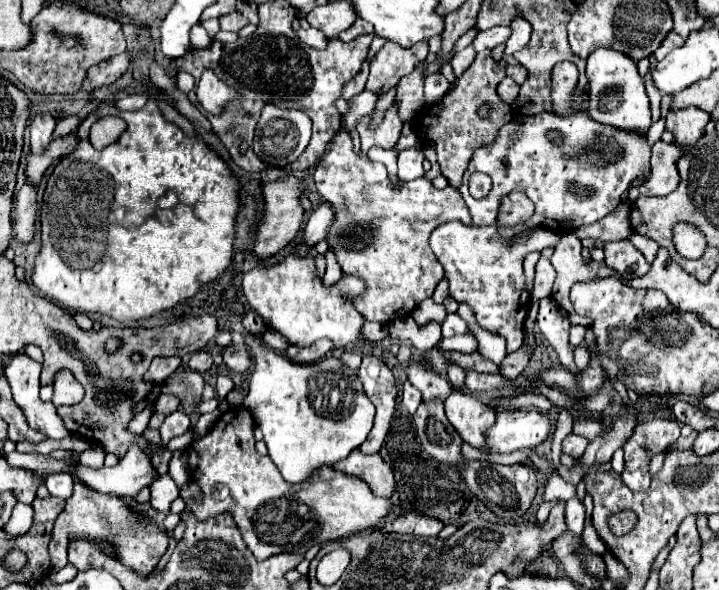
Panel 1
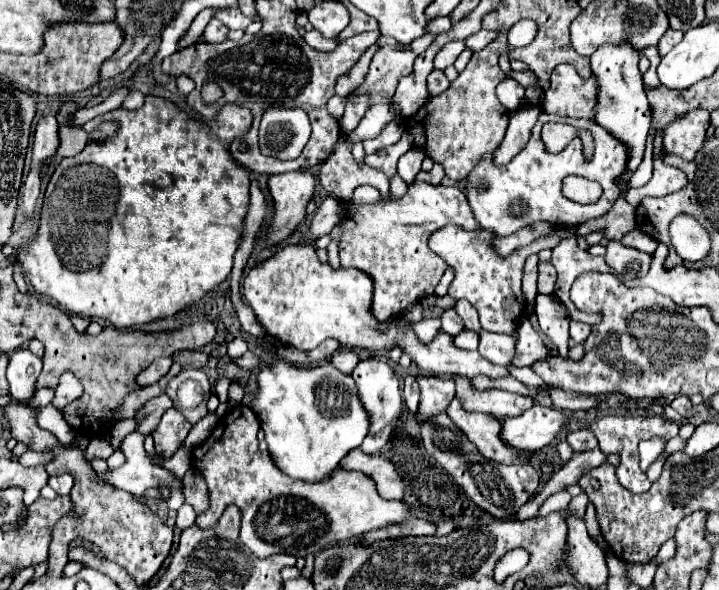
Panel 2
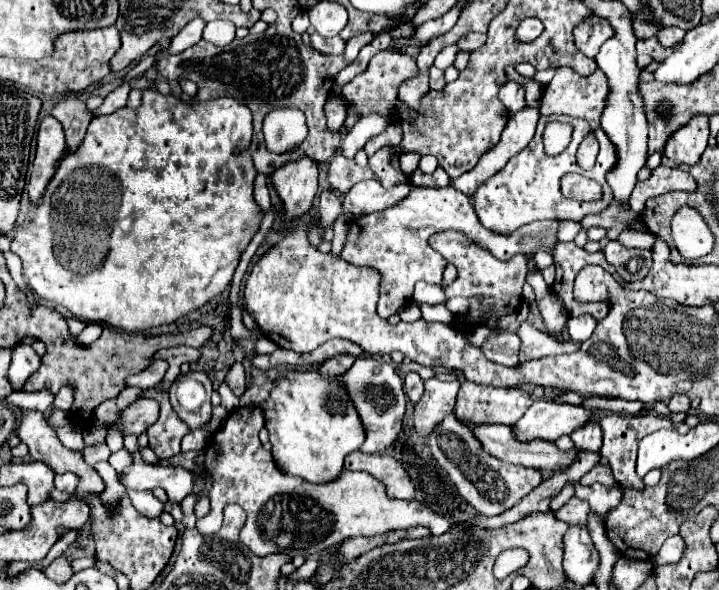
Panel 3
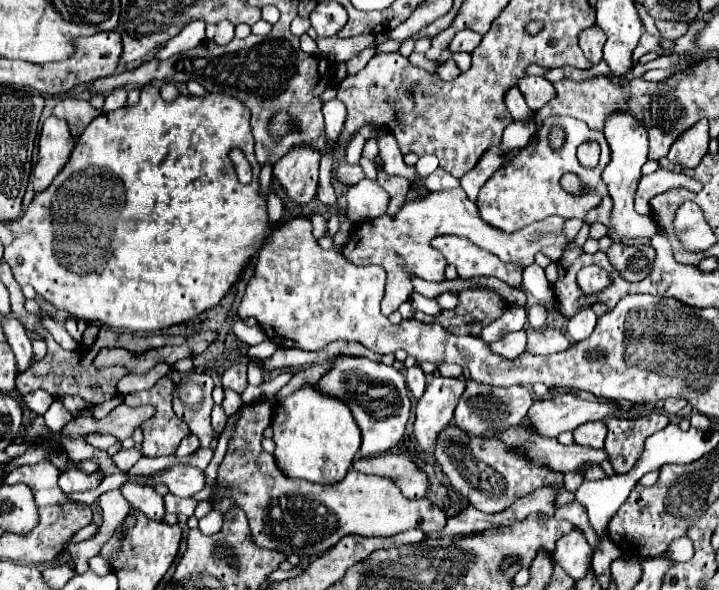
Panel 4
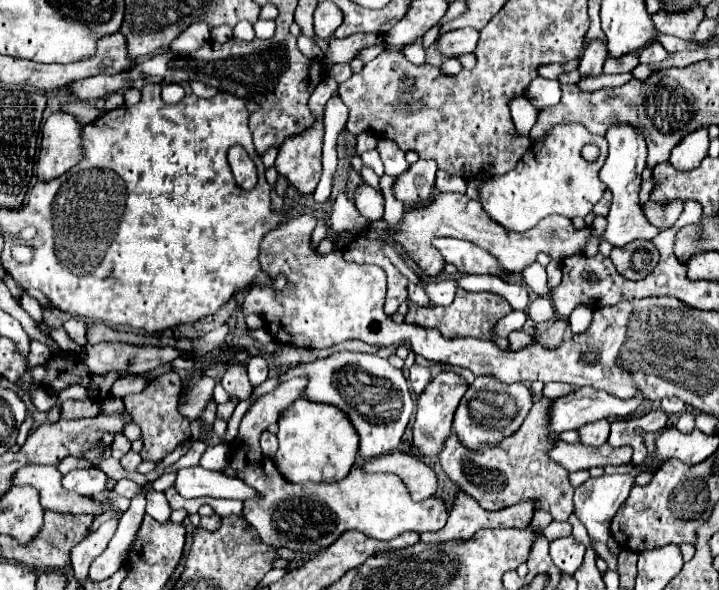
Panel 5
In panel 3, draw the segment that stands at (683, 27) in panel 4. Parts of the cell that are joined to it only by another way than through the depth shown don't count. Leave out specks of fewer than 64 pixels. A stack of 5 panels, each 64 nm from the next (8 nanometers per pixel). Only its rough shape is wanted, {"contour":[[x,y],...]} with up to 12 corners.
{"contour":[[664,26],[658,32],[662,46],[674,46],[684,38],[686,30]]}

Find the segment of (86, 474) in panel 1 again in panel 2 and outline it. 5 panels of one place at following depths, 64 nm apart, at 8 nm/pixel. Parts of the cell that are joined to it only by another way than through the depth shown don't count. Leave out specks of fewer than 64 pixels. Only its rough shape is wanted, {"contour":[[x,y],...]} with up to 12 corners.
{"contour":[[138,432],[124,438],[126,464],[102,476],[112,488],[142,496],[166,488],[168,508],[184,502],[184,482],[152,464]]}

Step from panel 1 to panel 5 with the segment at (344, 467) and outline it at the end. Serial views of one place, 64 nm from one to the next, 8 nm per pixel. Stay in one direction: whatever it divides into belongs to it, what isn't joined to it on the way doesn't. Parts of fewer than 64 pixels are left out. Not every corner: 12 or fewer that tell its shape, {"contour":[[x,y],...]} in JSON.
{"contour":[[390,452],[368,460],[368,472],[398,474],[414,500],[434,496],[436,472],[420,458]]}

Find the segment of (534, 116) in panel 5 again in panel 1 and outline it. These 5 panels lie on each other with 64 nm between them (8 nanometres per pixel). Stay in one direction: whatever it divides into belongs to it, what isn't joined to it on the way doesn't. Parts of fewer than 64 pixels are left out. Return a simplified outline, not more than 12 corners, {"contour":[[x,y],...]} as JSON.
{"contour":[[505,77],[497,87],[500,100],[508,106],[518,100],[520,86]]}

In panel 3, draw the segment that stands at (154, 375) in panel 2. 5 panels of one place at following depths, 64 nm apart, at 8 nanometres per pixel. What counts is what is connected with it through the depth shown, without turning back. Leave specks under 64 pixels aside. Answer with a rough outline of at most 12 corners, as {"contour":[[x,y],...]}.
{"contour":[[156,360],[144,372],[128,376],[126,386],[154,388],[162,382],[168,364]]}

